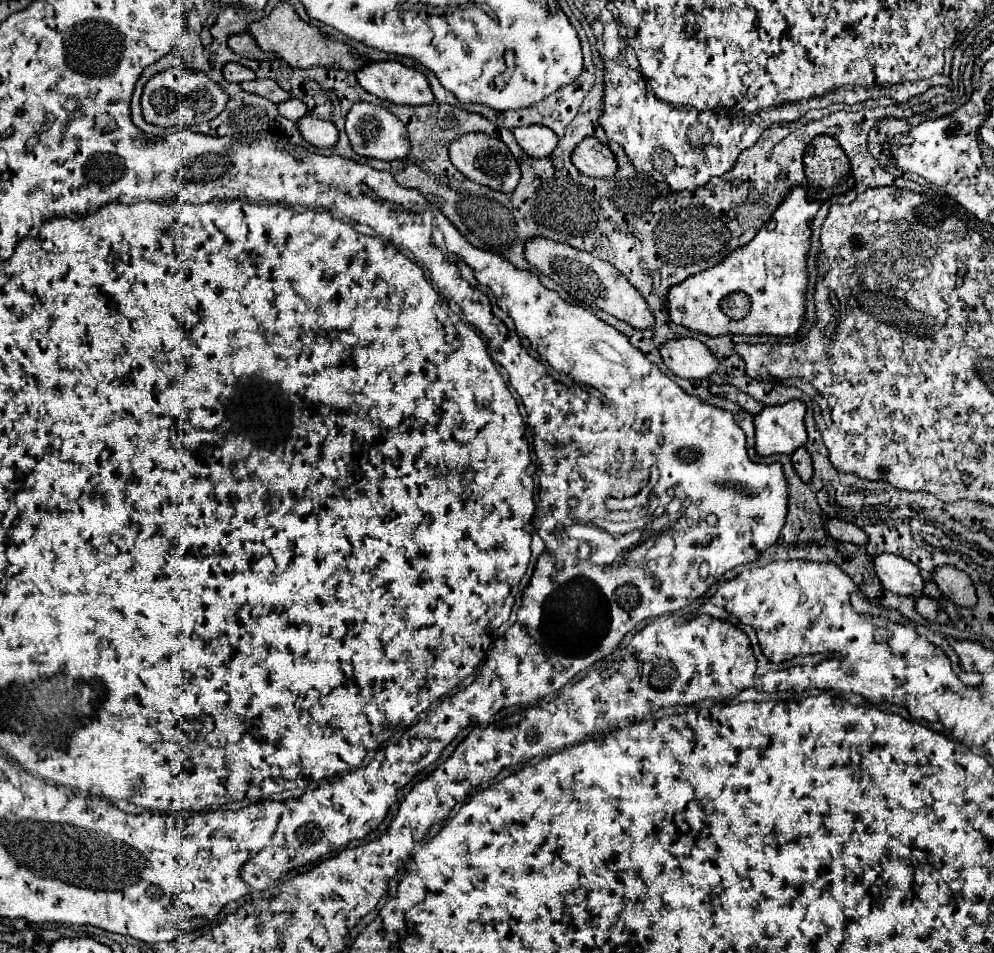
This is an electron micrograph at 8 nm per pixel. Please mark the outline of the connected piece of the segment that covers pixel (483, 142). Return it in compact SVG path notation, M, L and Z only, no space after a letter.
M480 132L478 134L466 134L466 136L460 136L458 140L454 140L450 144L450 162L468 180L484 184L484 186L488 186L492 190L500 190L500 192L510 194L520 182L520 168L518 168L516 158L508 150L508 146L502 140L486 136L486 134L480 134Z

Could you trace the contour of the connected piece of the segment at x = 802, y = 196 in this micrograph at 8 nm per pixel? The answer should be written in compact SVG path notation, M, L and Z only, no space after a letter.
M796 186L784 198L778 210L772 214L770 222L760 228L754 240L734 250L726 260L722 260L714 268L688 276L684 282L670 288L668 292L670 320L678 326L684 326L692 332L700 332L706 336L722 336L722 334L794 336L804 326L804 316L806 316L806 286L808 286L806 256L810 250L810 238L812 238L810 224L818 208L820 208L820 202L810 200L808 192L802 186Z

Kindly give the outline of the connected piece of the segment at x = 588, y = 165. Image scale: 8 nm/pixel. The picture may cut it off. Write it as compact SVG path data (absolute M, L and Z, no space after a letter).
M584 138L572 152L574 166L588 178L614 178L616 156L598 138Z

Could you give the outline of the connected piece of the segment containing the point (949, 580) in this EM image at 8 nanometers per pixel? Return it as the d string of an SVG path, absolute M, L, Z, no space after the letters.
M942 566L934 570L934 582L942 590L942 594L962 608L974 608L978 602L978 594L970 576L958 568Z

